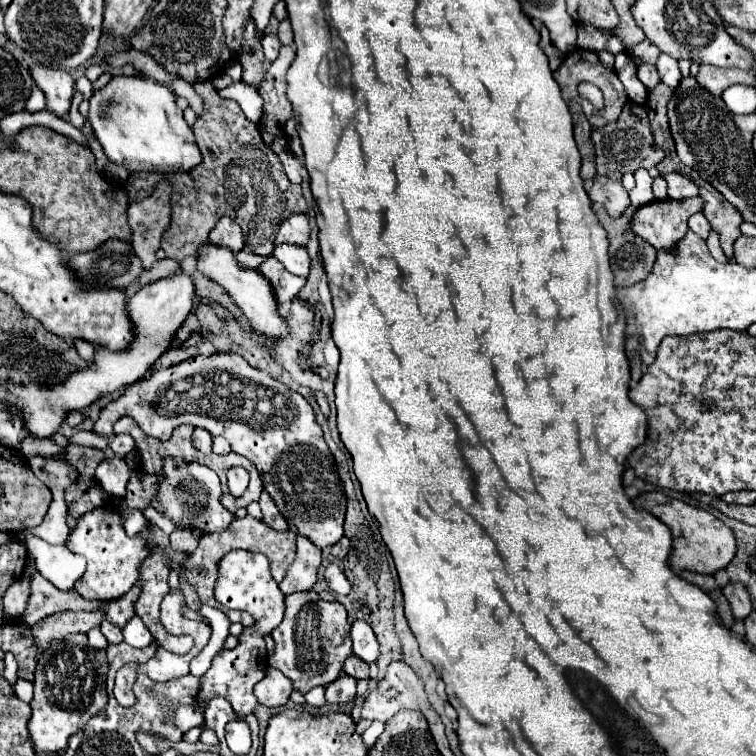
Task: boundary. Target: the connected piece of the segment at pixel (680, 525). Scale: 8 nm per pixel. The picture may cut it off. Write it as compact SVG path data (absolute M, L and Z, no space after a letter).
M651 491L651 493L641 493L637 499L633 499L637 509L649 511L655 517L659 517L665 525L669 525L669 529L673 531L673 553L671 553L671 567L675 571L697 571L697 573L709 573L713 575L719 569L725 569L731 559L737 553L737 537L735 533L723 523L719 521L715 515L711 515L705 509L687 505L685 501L673 499L663 495L661 491Z

